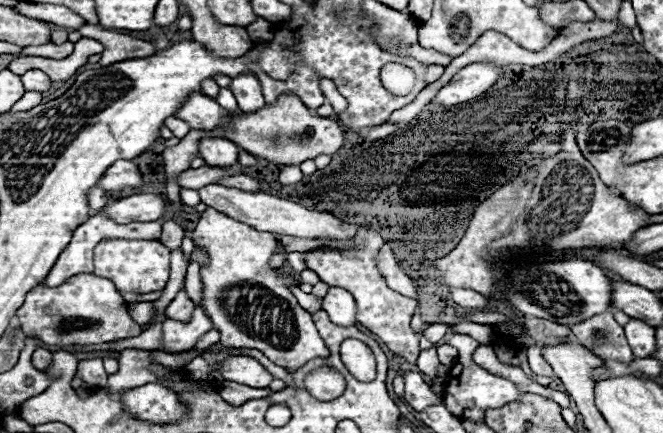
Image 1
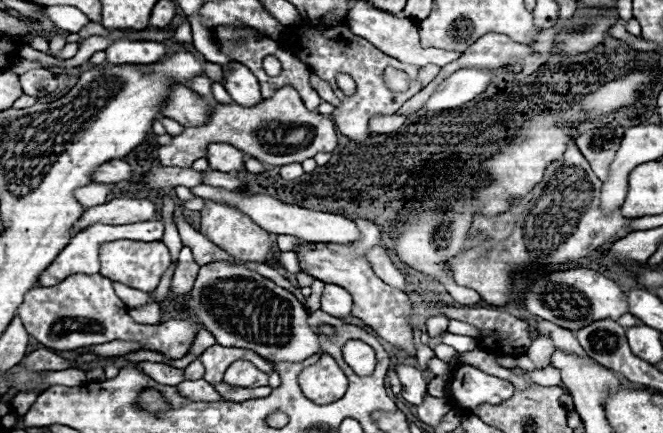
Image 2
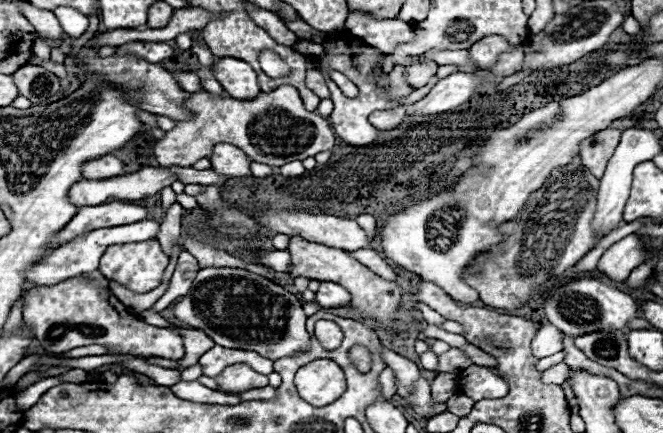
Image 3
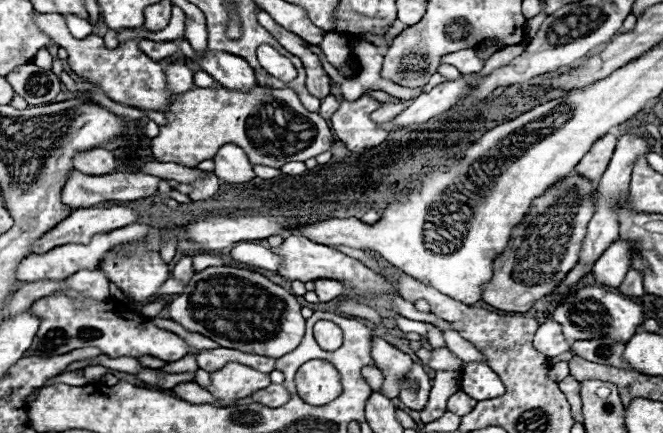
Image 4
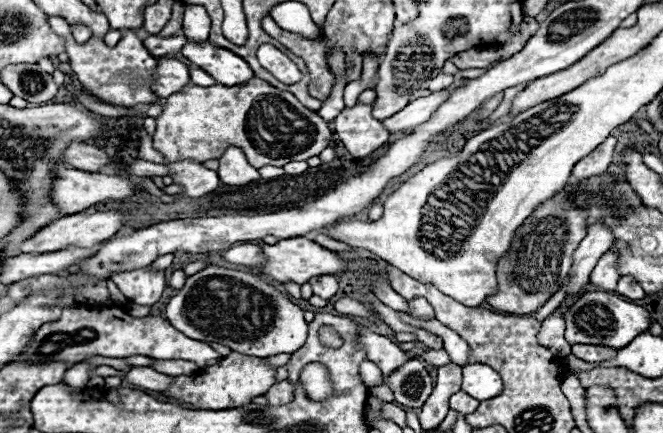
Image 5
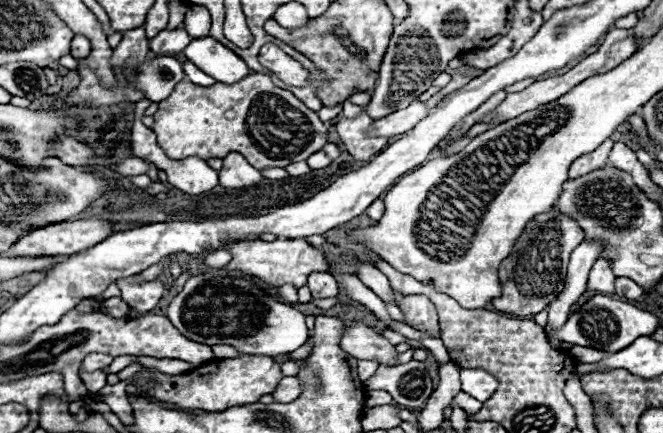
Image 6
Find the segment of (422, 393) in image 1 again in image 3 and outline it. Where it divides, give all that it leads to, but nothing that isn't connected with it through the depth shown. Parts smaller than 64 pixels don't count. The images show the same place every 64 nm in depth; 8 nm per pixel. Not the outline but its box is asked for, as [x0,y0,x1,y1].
[382,348,420,398]

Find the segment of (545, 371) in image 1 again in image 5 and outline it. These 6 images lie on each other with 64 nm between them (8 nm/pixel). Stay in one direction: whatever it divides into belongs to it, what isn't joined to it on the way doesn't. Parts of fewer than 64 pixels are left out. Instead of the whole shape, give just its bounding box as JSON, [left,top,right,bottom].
[538,308,570,358]

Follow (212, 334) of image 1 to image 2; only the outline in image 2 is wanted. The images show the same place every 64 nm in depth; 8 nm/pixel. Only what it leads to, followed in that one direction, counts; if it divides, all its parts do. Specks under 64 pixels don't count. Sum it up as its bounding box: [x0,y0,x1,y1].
[166,329,216,369]

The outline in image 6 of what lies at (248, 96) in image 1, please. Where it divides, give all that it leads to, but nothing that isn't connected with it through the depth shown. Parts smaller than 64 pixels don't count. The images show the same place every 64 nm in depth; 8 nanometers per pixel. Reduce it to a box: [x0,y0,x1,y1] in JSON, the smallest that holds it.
[184,36,250,84]

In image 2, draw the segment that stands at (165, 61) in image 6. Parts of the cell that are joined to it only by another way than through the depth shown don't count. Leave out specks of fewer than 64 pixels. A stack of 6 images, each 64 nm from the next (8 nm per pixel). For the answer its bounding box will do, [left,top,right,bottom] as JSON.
[190,76,212,98]

